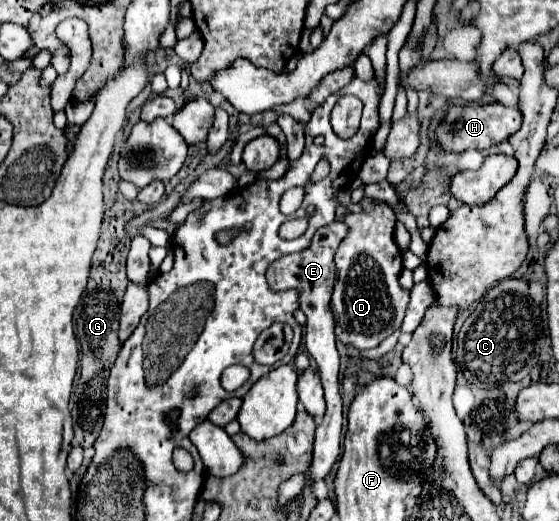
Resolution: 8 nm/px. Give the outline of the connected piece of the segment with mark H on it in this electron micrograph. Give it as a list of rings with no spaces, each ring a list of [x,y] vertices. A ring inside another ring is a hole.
[[[490,103],[482,107],[448,107],[446,119],[438,125],[436,135],[438,135],[438,145],[444,151],[452,153],[462,153],[466,149],[490,149],[492,145],[508,139],[514,131],[518,131],[522,125],[522,113],[514,107],[504,107],[500,103]]]

